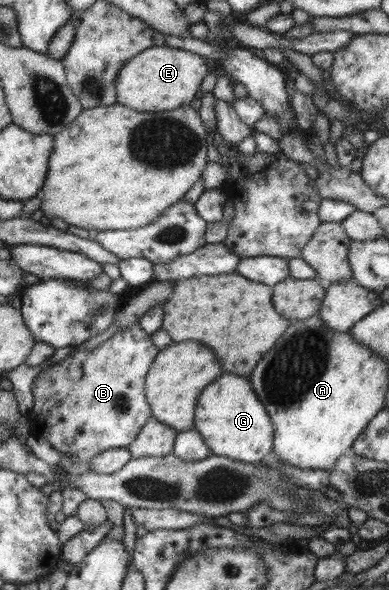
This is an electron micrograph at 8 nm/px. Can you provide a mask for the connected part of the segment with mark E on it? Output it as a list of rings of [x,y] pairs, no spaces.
[[[152,46],[122,66],[116,80],[118,104],[136,112],[163,112],[188,106],[199,99],[208,66],[202,55],[168,46]]]

